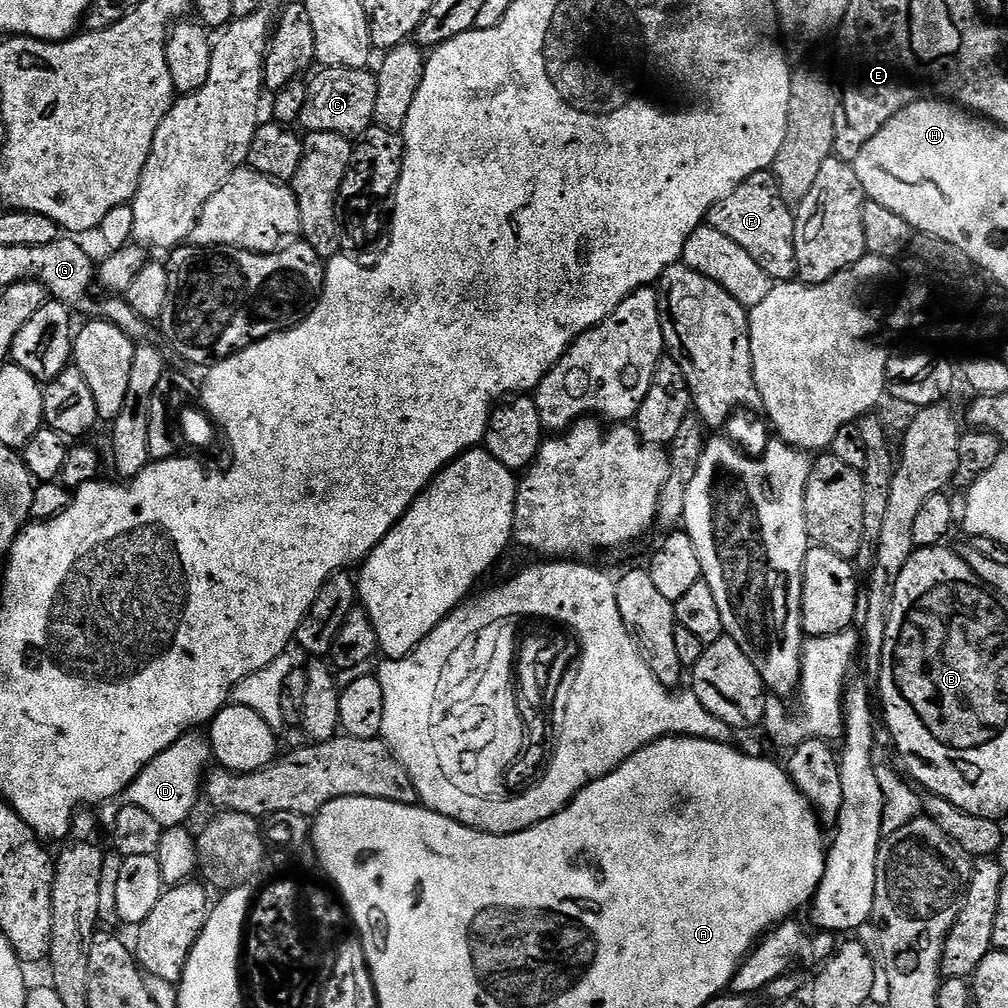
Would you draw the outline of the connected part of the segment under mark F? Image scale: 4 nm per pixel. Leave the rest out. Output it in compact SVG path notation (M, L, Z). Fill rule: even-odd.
M771 171L750 174L750 178L746 178L718 202L714 202L714 206L708 208L706 224L707 227L718 230L718 234L726 234L726 238L738 242L738 246L742 246L742 250L746 250L750 258L754 258L754 262L758 262L758 266L762 266L762 270L770 274L773 282L788 282L796 276L796 255L794 254L796 217L793 209L782 198L776 177Z

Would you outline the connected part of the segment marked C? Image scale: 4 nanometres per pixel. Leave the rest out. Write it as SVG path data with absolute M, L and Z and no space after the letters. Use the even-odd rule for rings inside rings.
M326 68L307 81L306 106L298 121L305 133L329 132L349 138L361 136L374 124L374 105L378 102L378 82L375 71L368 68Z

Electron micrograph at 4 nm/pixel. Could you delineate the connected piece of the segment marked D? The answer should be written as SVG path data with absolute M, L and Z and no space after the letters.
M193 730L177 738L162 754L158 754L134 778L134 782L122 793L124 804L138 806L146 814L154 814L164 828L179 828L187 825L188 815L196 808L196 799L201 799L206 773L213 763L212 744L207 735Z

